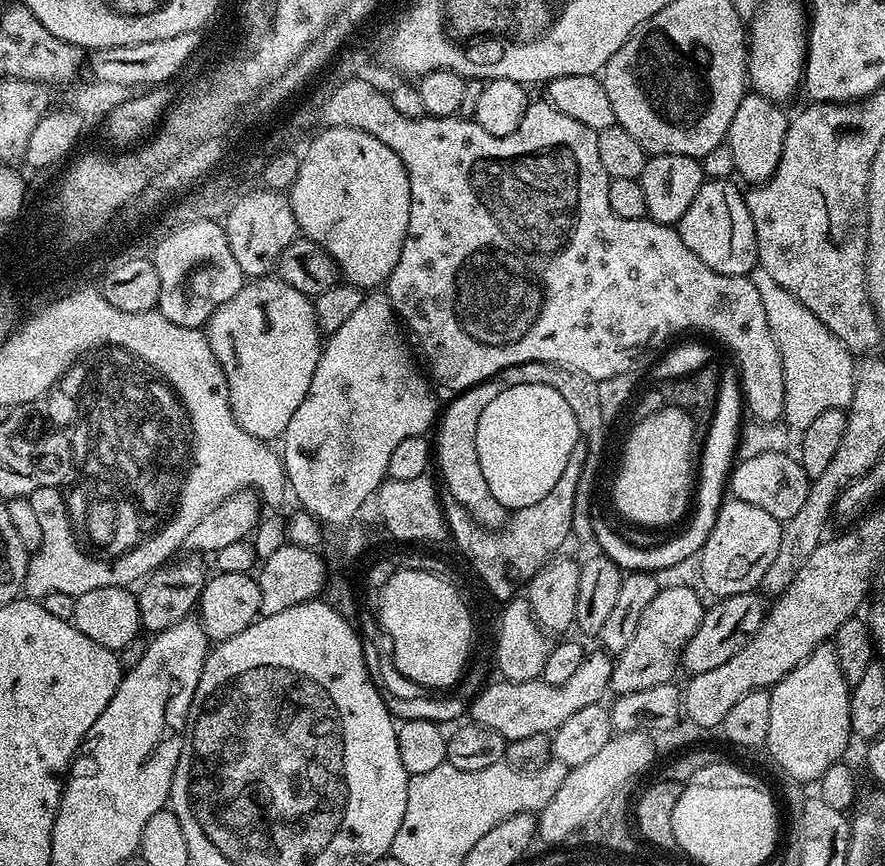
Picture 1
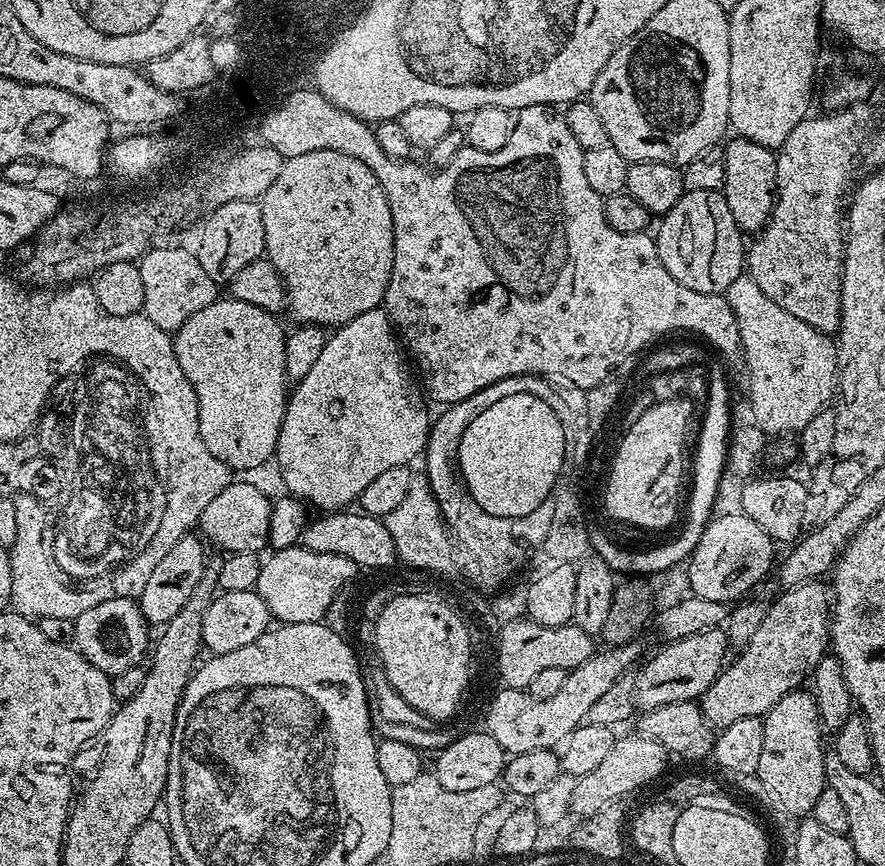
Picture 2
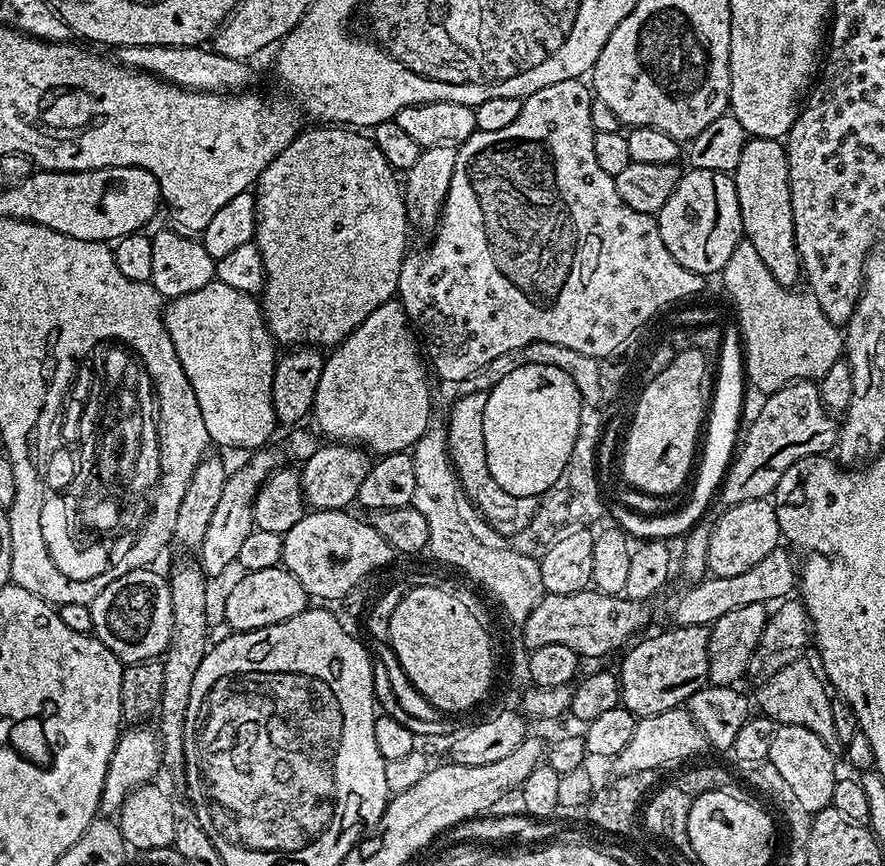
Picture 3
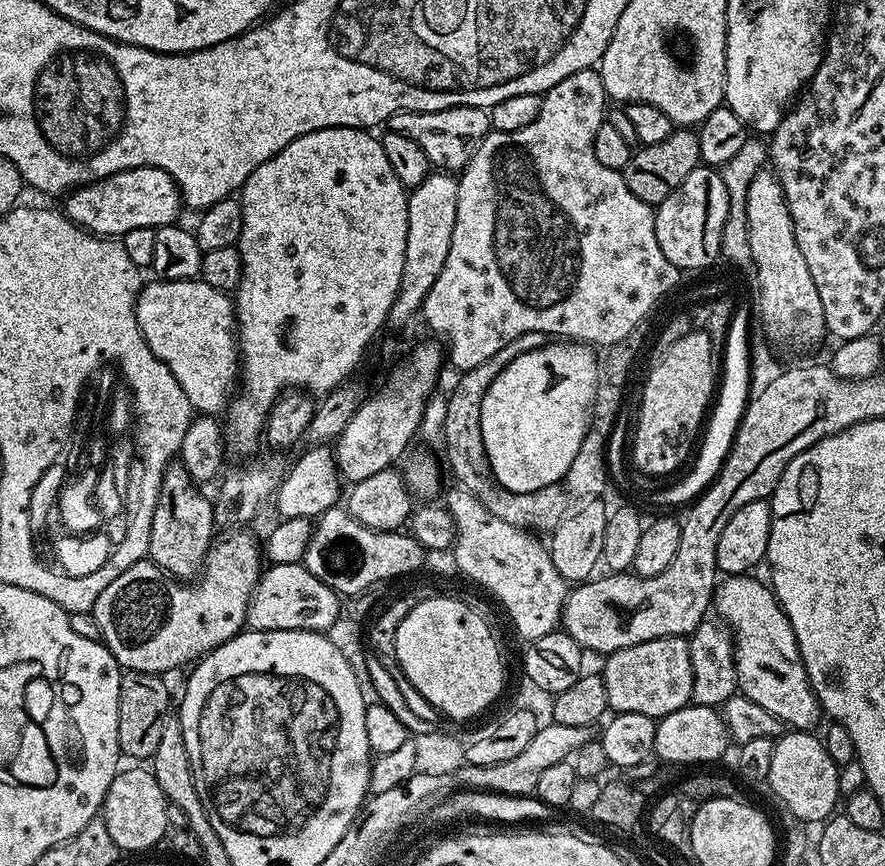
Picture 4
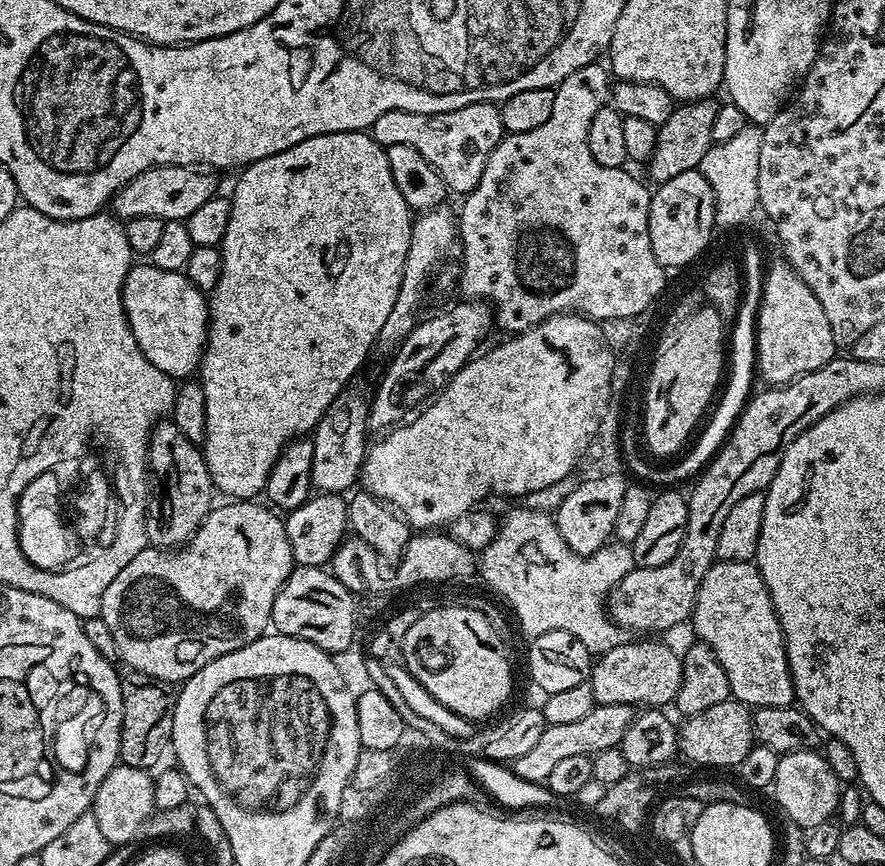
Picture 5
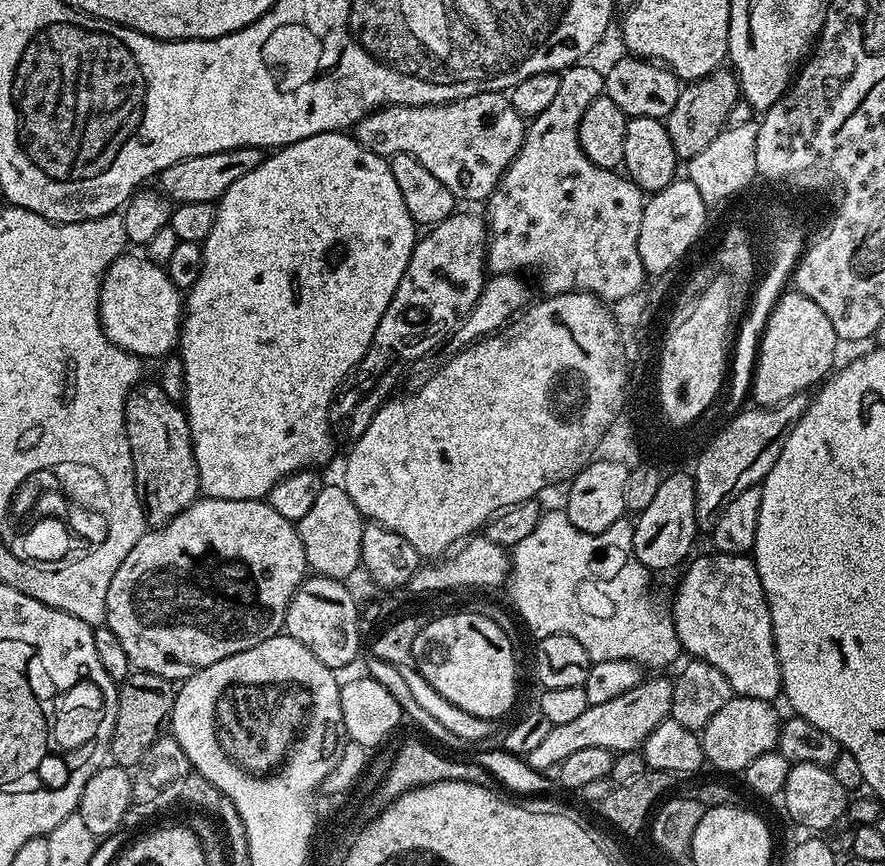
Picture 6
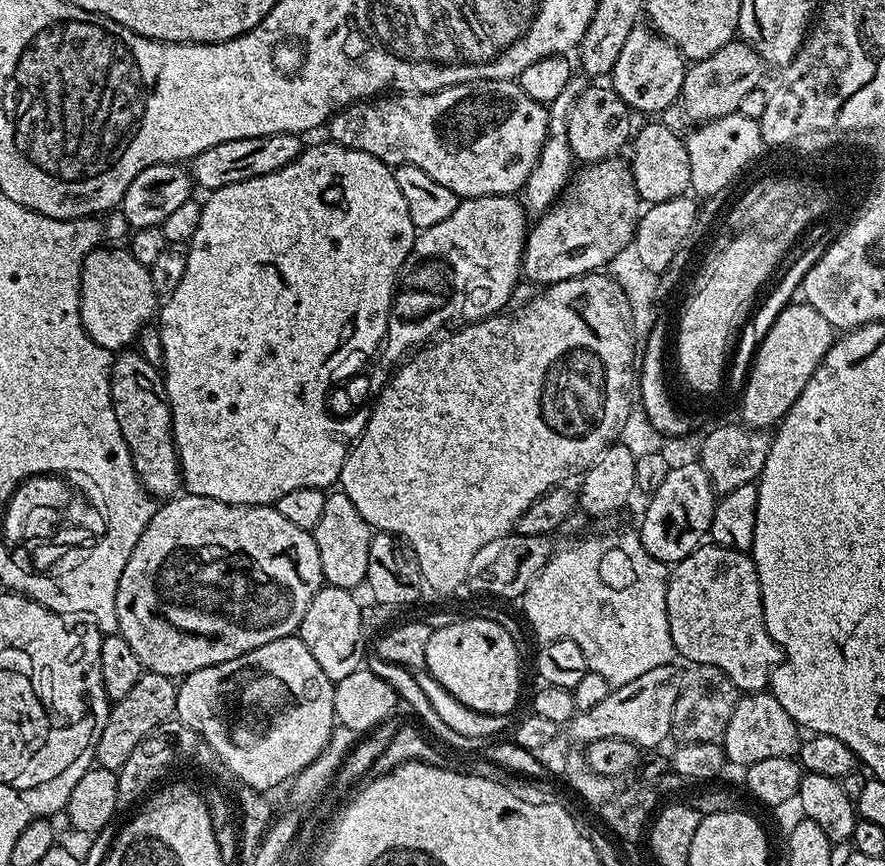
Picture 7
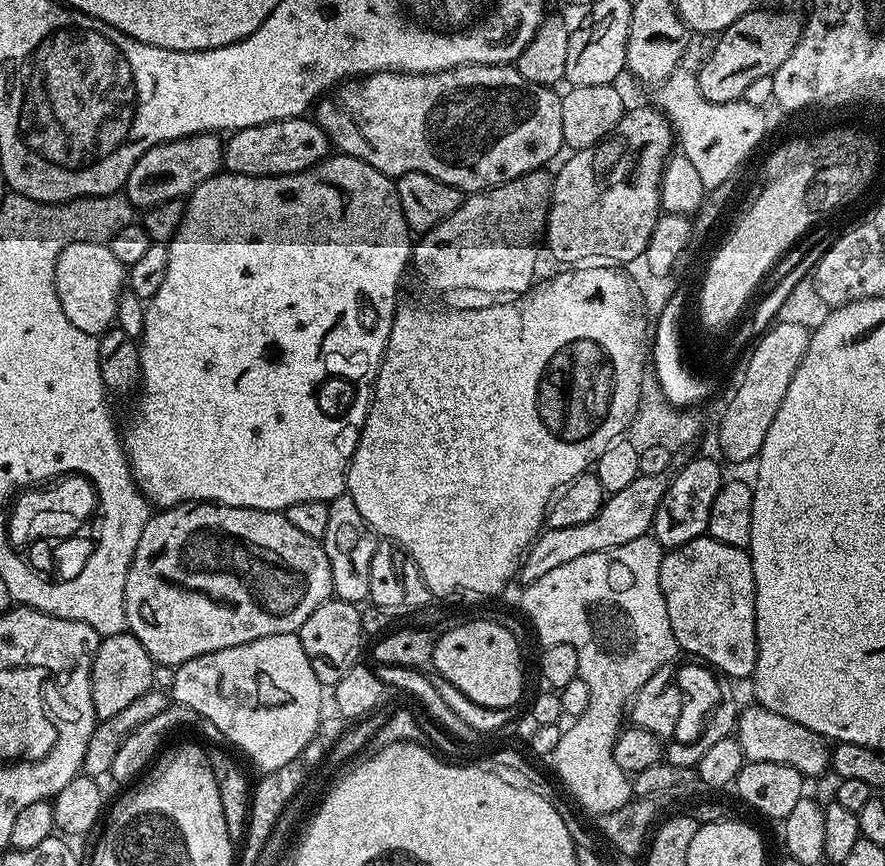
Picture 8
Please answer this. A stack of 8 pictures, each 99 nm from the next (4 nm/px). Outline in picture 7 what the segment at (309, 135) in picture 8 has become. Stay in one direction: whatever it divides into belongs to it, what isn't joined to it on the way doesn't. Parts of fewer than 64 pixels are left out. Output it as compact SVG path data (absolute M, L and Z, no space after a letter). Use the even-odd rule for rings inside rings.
M287 132L218 142L218 146L210 146L210 150L202 150L192 157L190 161L192 183L197 189L204 188L203 191L209 193L222 186L230 186L234 182L246 182L262 174L274 174L274 170L282 170L282 166L297 160L302 151L300 140L301 137L297 133Z

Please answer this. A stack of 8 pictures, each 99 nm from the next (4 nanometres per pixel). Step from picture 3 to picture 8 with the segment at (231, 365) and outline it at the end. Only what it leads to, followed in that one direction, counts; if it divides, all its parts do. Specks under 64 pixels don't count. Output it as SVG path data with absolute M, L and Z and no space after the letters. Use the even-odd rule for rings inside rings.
M74 242L56 263L56 293L66 318L86 334L101 337L116 324L118 298L126 288L126 265L114 258L104 242Z

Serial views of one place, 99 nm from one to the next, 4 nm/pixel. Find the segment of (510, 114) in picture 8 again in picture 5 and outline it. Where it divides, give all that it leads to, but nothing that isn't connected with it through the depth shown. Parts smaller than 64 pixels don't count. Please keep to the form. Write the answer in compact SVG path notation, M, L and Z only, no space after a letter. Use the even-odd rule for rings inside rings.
M485 102L432 116L402 110L387 112L373 122L370 135L385 150L390 146L414 146L414 150L418 150L434 170L438 170L453 193L467 194L478 186L478 178L482 178L482 170L486 170L486 158L490 158L494 146L498 146L506 133L499 107Z

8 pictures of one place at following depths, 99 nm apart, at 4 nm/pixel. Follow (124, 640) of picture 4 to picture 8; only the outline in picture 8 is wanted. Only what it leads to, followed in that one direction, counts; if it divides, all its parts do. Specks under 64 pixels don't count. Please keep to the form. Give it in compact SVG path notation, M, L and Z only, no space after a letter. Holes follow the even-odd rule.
M211 502L175 504L172 508L149 515L142 530L142 538L138 538L138 550L134 550L134 562L130 562L130 574L126 574L127 631L136 636L138 642L142 642L146 654L150 654L150 658L157 665L179 666L190 662L190 658L198 658L202 654L214 654L214 650L242 646L246 642L254 642L258 638L270 638L274 634L299 633L302 622L306 622L306 618L310 618L310 614L314 614L314 610L318 610L318 606L322 606L322 602L326 602L332 595L330 562L324 553L323 543L300 533L293 524L286 522L283 512L231 508L225 504Z

